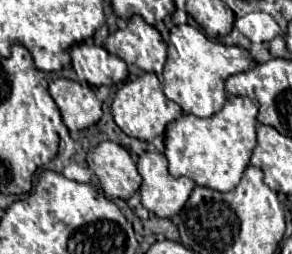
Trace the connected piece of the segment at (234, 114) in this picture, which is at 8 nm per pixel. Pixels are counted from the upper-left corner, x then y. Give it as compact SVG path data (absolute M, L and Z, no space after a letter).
M230 95L226 105L208 119L196 115L182 115L166 127L166 157L172 177L190 177L196 185L216 191L232 191L244 169L250 163L252 149L256 145L256 115L258 101L250 97Z

